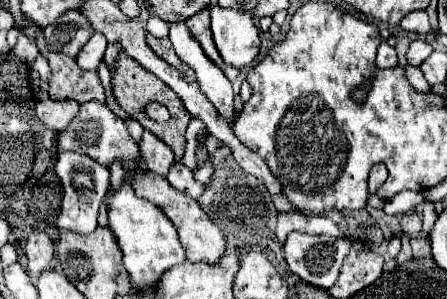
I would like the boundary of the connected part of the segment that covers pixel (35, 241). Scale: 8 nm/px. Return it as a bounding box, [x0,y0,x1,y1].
[24,231,54,279]

